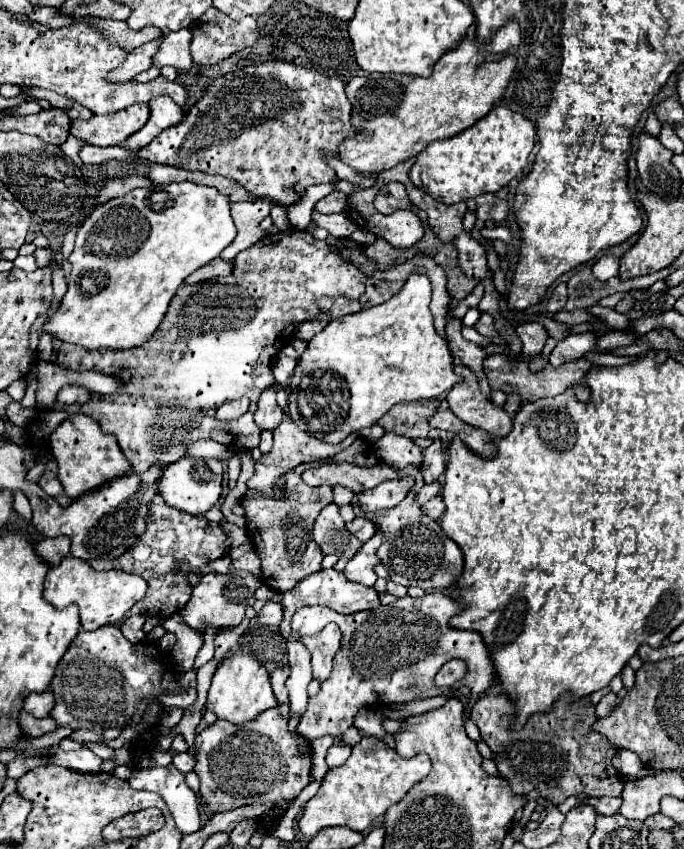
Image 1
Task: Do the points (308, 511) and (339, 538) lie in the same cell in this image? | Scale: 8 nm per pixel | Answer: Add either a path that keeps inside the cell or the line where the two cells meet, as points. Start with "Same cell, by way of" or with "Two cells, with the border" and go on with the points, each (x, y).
Two cells, with the border (324, 555), (319, 545), (312, 539), (312, 529), (317, 516), (319, 516), (319, 512), (327, 504), (334, 502)

